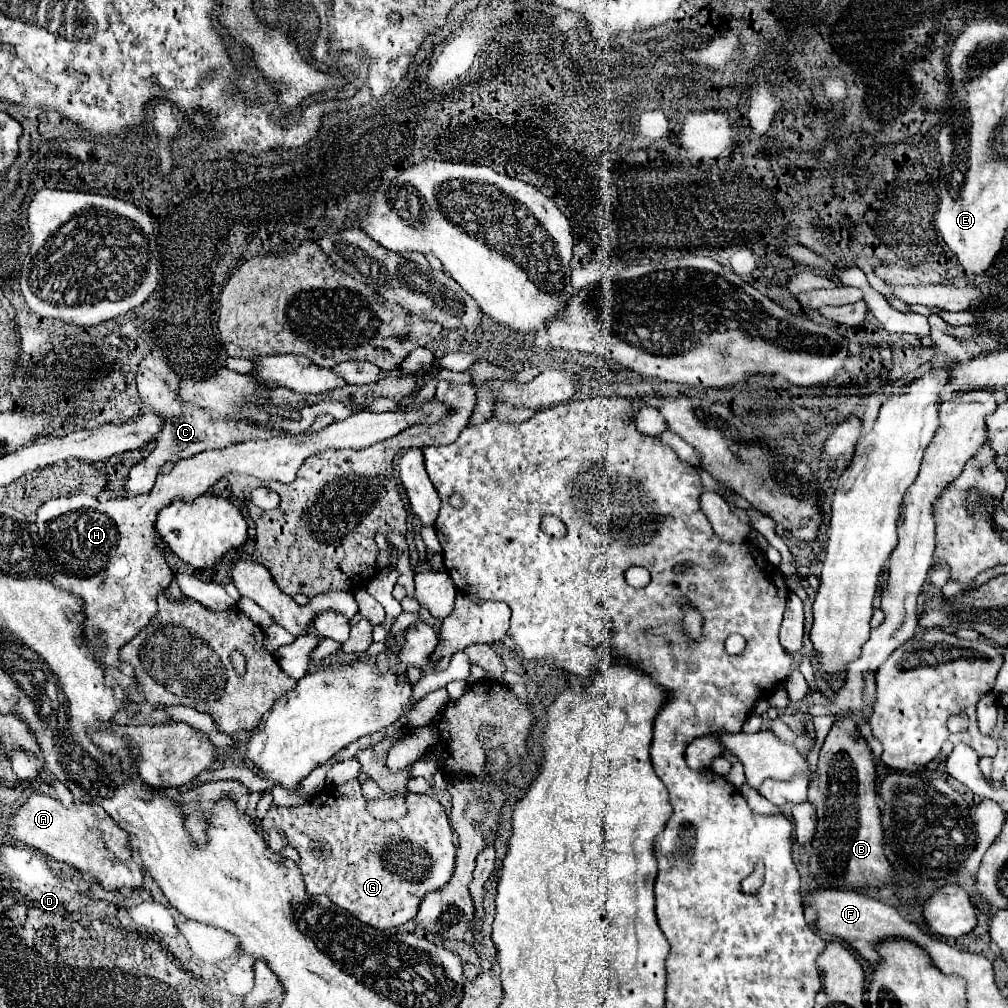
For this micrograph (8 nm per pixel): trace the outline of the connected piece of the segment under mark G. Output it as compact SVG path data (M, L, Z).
M350 780L350 782L342 784L342 786L328 786L326 792L308 798L308 802L302 804L302 806L298 806L298 808L270 806L270 810L268 810L266 816L262 818L262 826L264 826L264 830L270 828L270 826L280 828L280 832L286 836L288 844L292 844L292 846L298 850L298 854L300 854L298 866L300 866L300 870L302 870L302 874L304 874L304 882L306 882L308 894L326 894L336 906L348 910L348 912L354 914L358 920L362 920L362 922L366 922L366 924L372 924L372 926L378 928L378 930L388 930L388 928L394 928L394 926L400 926L400 924L412 920L412 918L416 916L416 912L418 912L418 906L420 906L422 898L424 898L428 892L442 888L442 886L450 880L450 876L452 876L452 872L454 872L452 826L450 826L450 822L448 822L448 816L446 816L442 804L440 804L434 796L430 796L430 794L406 794L406 806L408 806L408 814L406 814L406 818L402 818L402 820L398 820L398 822L380 822L380 820L374 820L374 818L366 812L366 800L362 798L362 790L360 790L358 780Z

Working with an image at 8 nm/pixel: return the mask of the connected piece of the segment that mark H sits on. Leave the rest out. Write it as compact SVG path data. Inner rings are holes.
M432 398L430 402L424 402L424 404L410 404L402 410L396 410L396 412L380 412L380 414L356 412L346 420L330 424L322 432L314 432L308 436L276 436L270 440L252 440L252 442L234 444L234 446L228 446L222 450L200 452L192 458L176 462L168 474L160 474L154 488L142 496L114 498L114 500L106 500L106 502L100 502L98 498L88 496L88 494L52 498L40 506L36 522L38 522L38 536L42 538L44 548L50 554L52 564L58 570L58 574L54 576L54 584L58 588L70 588L70 592L84 598L86 618L88 618L84 624L86 640L90 644L94 644L94 640L100 634L106 638L106 652L102 654L102 662L106 662L110 656L118 658L118 650L126 642L130 642L140 630L144 630L146 624L150 622L150 618L158 612L158 606L156 606L158 590L162 592L164 588L168 588L174 578L172 570L164 562L162 550L158 548L158 534L154 532L154 522L156 522L158 512L162 508L166 508L170 502L174 502L174 500L192 502L196 496L206 494L220 478L224 478L230 472L254 476L260 480L292 482L296 478L296 472L302 466L302 462L316 452L322 452L326 448L366 448L366 446L372 446L380 440L392 438L398 432L402 432L414 424L438 424L438 420L442 420L442 416L446 416L446 404L442 404L436 398Z

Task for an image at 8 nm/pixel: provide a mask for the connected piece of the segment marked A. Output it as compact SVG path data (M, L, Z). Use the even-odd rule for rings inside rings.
M34 792L8 824L8 832L16 840L90 874L104 890L136 890L144 884L142 868L128 848L126 832L96 804L72 804L70 808L64 808L58 800Z

